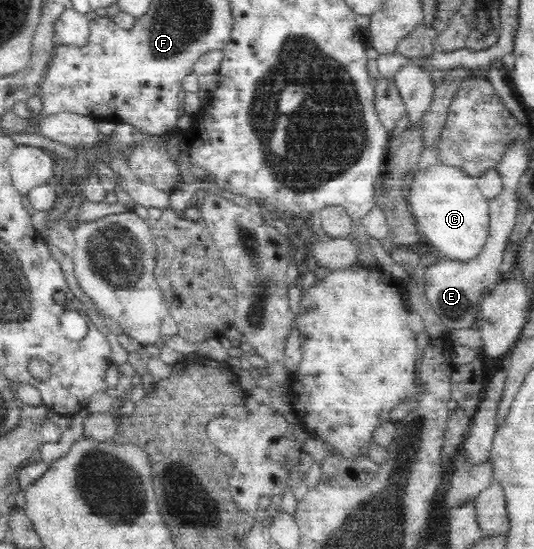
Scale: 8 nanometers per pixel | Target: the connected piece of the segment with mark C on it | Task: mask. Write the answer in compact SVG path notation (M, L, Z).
M441 160L424 166L417 164L407 172L402 189L404 189L404 201L414 218L418 233L423 240L435 245L439 249L439 254L445 259L470 261L483 250L488 237L489 199L480 190L476 174L468 174L461 166L446 164Z

